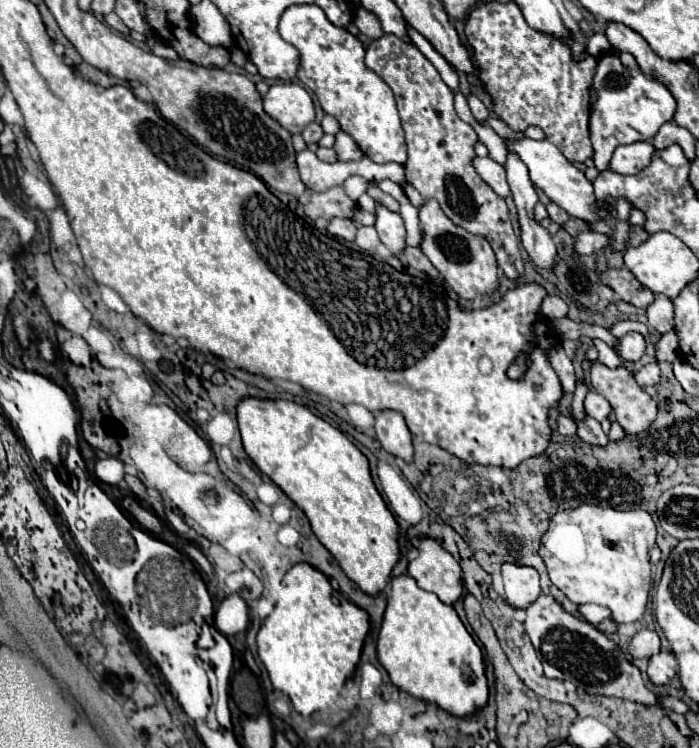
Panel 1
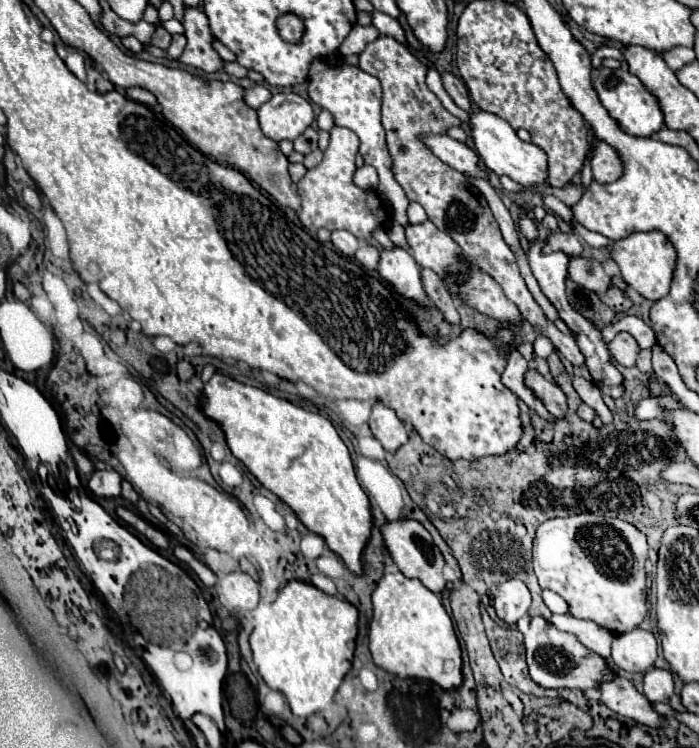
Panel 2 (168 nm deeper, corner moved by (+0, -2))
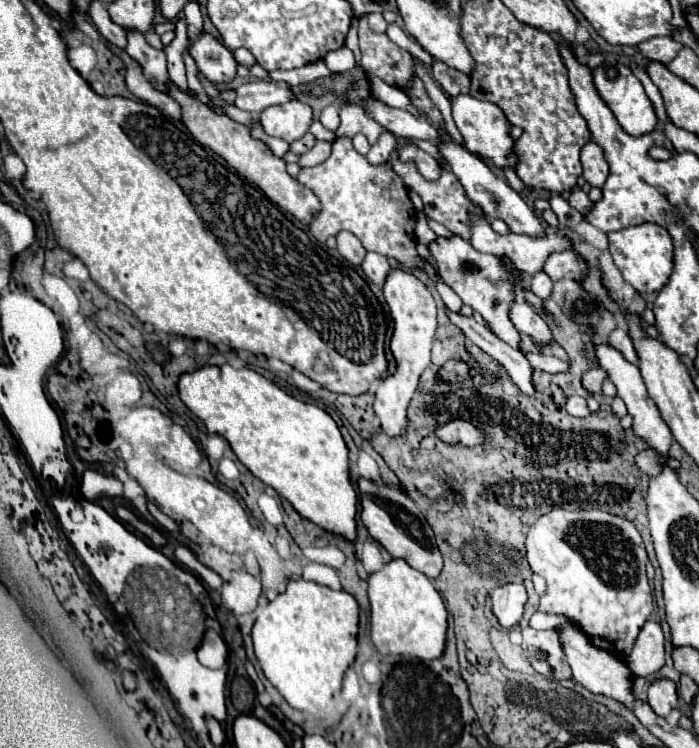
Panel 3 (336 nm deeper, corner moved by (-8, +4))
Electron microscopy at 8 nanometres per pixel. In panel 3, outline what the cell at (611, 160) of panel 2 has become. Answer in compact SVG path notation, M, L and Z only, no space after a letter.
M588 141L580 149L580 163L582 163L582 169L584 169L582 177L592 187L602 187L606 177L608 177L608 163L604 163L604 155L594 141Z

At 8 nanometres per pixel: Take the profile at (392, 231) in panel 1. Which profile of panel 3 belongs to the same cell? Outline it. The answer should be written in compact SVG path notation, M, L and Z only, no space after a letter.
M402 267L390 271L386 283L384 283L384 299L390 311L390 317L394 321L394 331L390 337L390 351L396 361L396 373L384 377L376 389L374 397L374 411L380 419L380 427L388 435L402 435L406 431L406 409L408 403L418 387L420 373L430 363L430 347L434 341L436 331L436 305L428 289L420 279L414 277L414 273L404 271Z

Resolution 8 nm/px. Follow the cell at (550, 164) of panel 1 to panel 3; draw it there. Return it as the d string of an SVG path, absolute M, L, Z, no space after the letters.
M450 95L448 99L452 105L452 119L464 137L466 149L470 153L478 153L480 157L490 159L498 167L504 167L504 165L512 167L512 163L516 163L516 155L512 155L514 139L508 135L510 123L504 119L504 113L494 103L474 99L472 95L456 95L456 97Z

